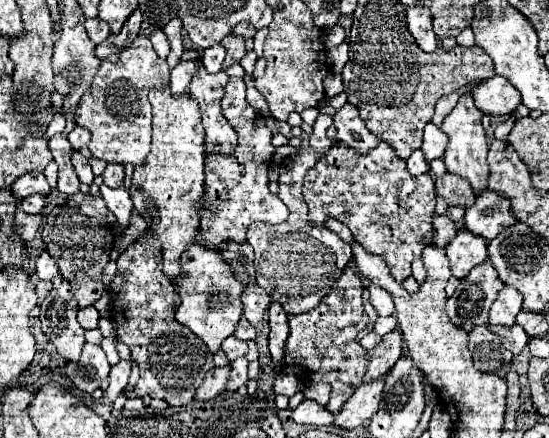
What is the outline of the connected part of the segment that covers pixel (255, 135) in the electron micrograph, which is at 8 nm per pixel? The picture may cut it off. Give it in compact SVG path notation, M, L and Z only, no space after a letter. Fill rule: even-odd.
M230 77L224 97L222 113L228 123L238 133L238 145L230 157L218 153L206 157L206 193L202 197L200 209L200 235L206 239L204 247L218 249L226 241L246 241L246 229L256 223L284 223L288 219L286 205L268 191L268 165L272 163L274 147L270 143L270 129L264 125L264 119L248 105L246 85L238 77Z

